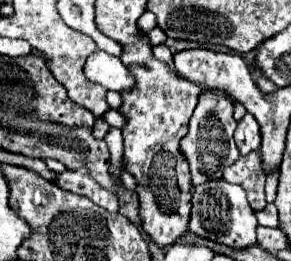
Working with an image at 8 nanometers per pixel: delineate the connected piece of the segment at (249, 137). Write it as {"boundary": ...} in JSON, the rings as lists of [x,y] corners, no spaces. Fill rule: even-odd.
{"boundary":[[[246,113],[246,115],[238,121],[238,129],[236,129],[234,137],[236,137],[236,145],[238,145],[241,155],[247,155],[260,148],[260,127],[256,119],[250,117],[250,113]]]}

